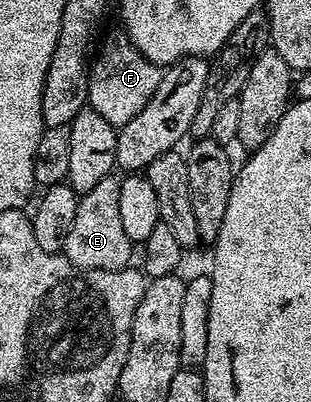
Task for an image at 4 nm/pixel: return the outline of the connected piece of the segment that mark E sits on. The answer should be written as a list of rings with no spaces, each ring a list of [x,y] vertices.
[[[116,174],[108,175],[95,189],[84,192],[77,200],[75,222],[71,233],[67,233],[64,256],[77,267],[83,269],[103,269],[118,271],[130,266],[129,259],[135,251],[135,244],[127,237],[119,218],[119,185],[121,179]]]

